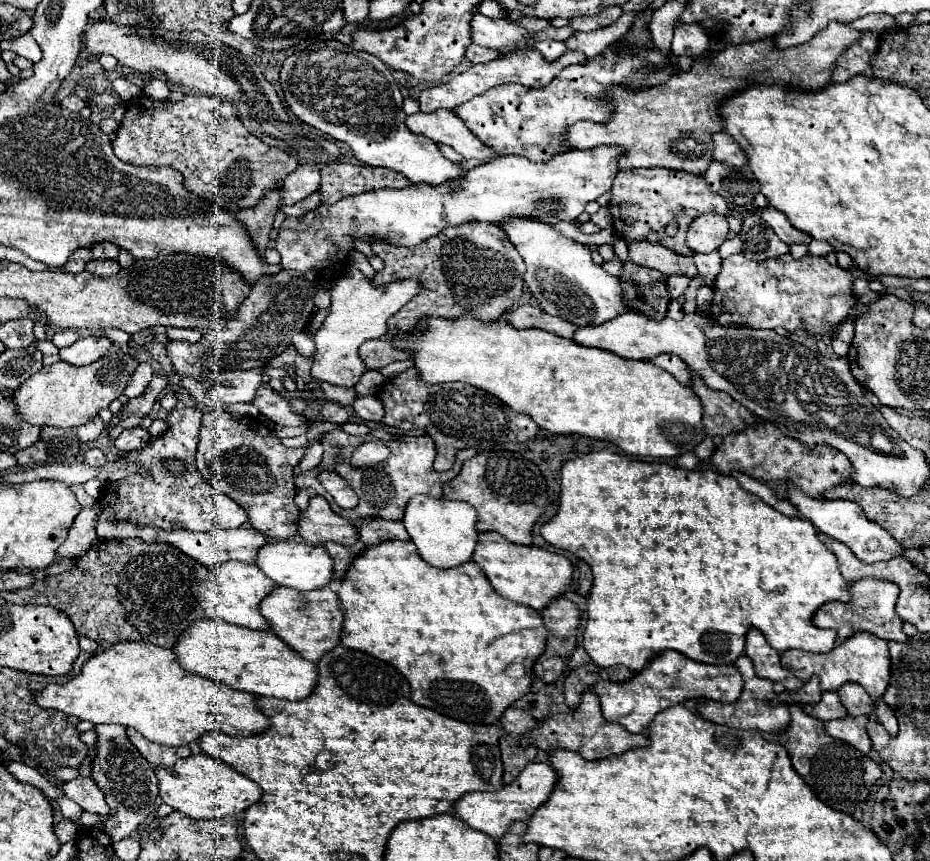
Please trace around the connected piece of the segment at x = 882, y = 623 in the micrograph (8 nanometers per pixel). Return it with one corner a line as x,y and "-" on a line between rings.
860,579
860,581
852,581
848,585
850,591
850,601
842,603
842,601
828,601
824,603
812,617
812,623
816,627
822,629
836,629
838,637
836,641
842,643
846,641
846,637
858,633
858,631
868,631
874,633
880,639
894,639
894,641
906,641
906,635
902,633
902,621
898,617
898,613
894,611
896,599
898,599
898,585
890,583
890,581
880,581
880,579

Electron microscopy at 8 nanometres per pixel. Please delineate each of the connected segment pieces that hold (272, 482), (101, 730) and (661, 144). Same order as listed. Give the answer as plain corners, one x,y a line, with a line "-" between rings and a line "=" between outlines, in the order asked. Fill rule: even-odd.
208,411
202,417
196,467
216,491
234,499
248,513
256,531
268,539
282,541
296,535
300,509
294,503
298,489
292,475
304,453
306,449
284,447
270,427
252,417
236,419
228,411
=
96,725
96,755
92,761
92,779
104,793
108,805
112,807
112,813
118,813
118,827
116,829
104,829
112,841
120,841
130,837
154,811
158,803
158,779
154,773
154,767
140,757
140,751
130,743
126,729
120,725
-
134,775
136,781
130,785
126,783
=
830,21
826,29
818,31
808,43
778,49
776,37
766,37
742,45
728,45
720,53
696,59
690,71
672,73
664,85
648,89
612,85
606,93
606,103
612,107
610,119
606,123
578,121
564,133
564,141
574,149
596,145
624,147
624,155
618,159
620,169
666,167
702,175
712,163
710,135
722,131
722,121
718,117
718,103
722,97
732,95
750,83
820,89
832,79
836,59
864,33
868,31
856,31
838,21

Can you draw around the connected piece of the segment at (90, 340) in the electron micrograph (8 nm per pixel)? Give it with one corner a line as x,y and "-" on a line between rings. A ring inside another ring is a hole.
80,337
70,347
60,349
60,359
70,365
90,365
96,359
104,357
108,349
112,347
112,341
108,337

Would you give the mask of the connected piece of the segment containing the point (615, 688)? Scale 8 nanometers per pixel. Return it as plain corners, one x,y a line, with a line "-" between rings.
664,651
656,659
652,659
646,669
638,671
632,679
624,683
612,683
612,681
598,681
594,683
594,691
600,697
604,719
610,723
622,725
630,733
642,733
654,715
662,709
668,709
676,703
682,703
684,699
692,697
706,697
722,703
736,701
742,693
742,677
734,669
734,665
720,667
720,665
704,665
698,661
688,659
686,655
680,655
678,651

